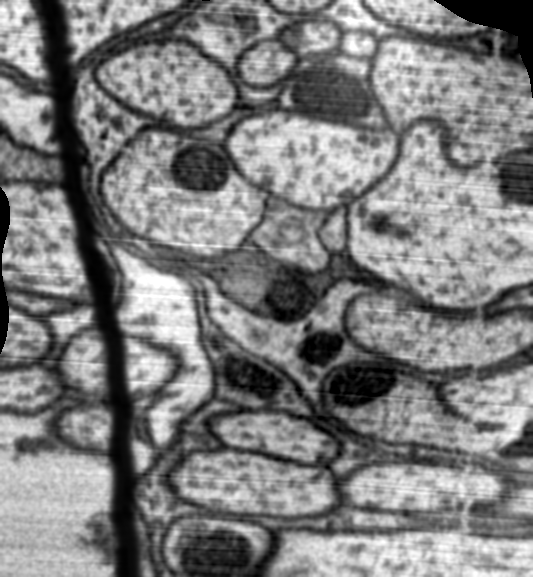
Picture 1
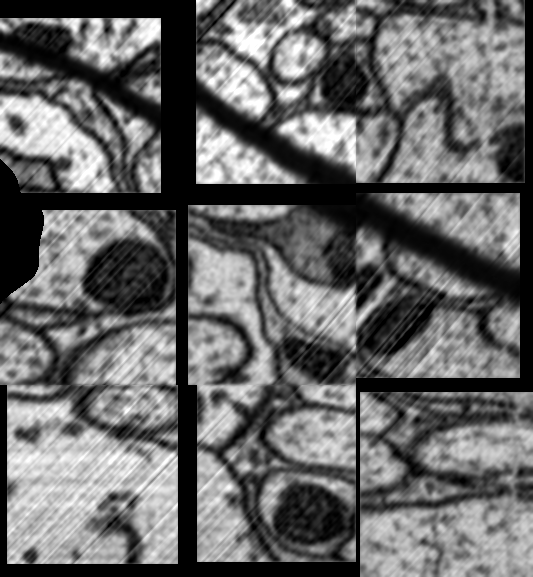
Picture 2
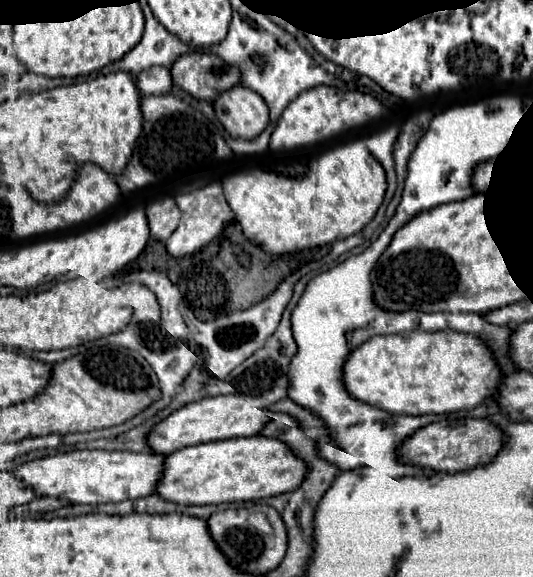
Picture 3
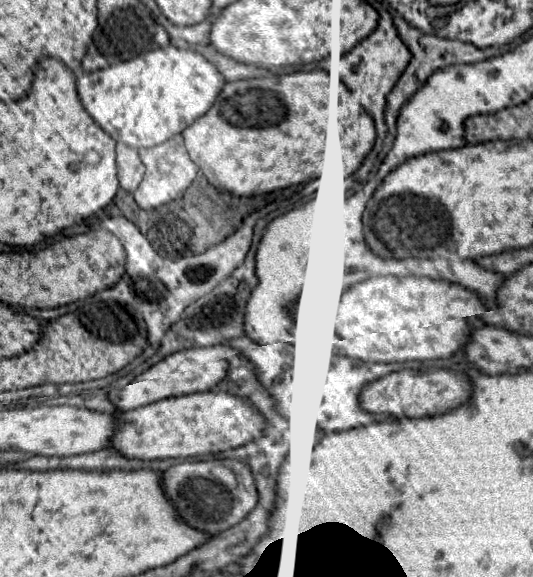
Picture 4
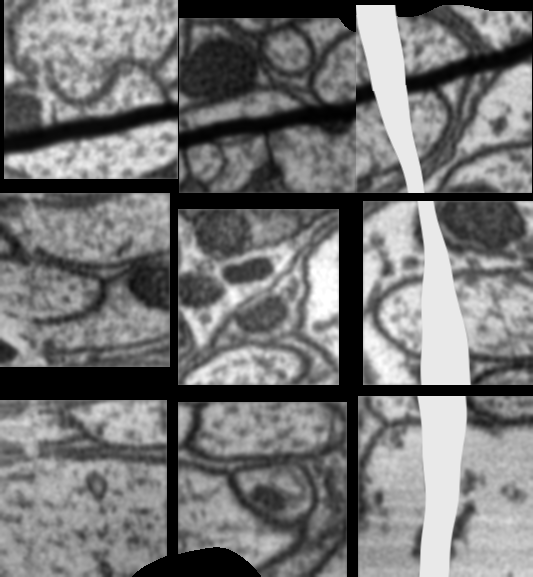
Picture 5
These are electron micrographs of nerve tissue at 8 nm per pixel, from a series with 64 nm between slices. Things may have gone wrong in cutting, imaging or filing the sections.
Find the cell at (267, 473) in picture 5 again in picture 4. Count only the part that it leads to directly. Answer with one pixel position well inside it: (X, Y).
(203, 504)

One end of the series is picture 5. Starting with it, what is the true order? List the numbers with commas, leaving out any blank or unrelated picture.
5, 3, 4, 1, 2

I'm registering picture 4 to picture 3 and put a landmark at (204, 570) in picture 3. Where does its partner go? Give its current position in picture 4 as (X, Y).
(166, 520)

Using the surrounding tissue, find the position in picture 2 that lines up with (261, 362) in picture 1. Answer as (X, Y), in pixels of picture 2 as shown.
(313, 339)

